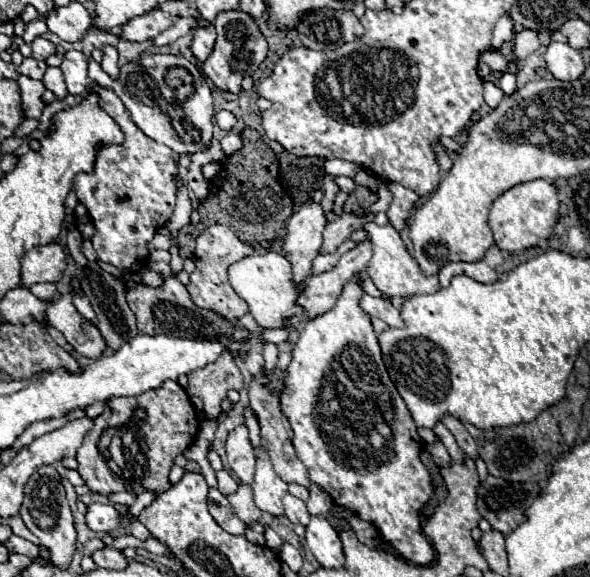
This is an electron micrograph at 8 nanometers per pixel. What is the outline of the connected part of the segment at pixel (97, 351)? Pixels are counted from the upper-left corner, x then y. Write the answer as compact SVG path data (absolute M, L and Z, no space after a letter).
M69 292L63 294L57 302L51 302L47 308L47 322L65 336L65 340L79 356L97 360L101 358L107 344L99 328L77 312L77 308L73 306L73 296L75 292Z

